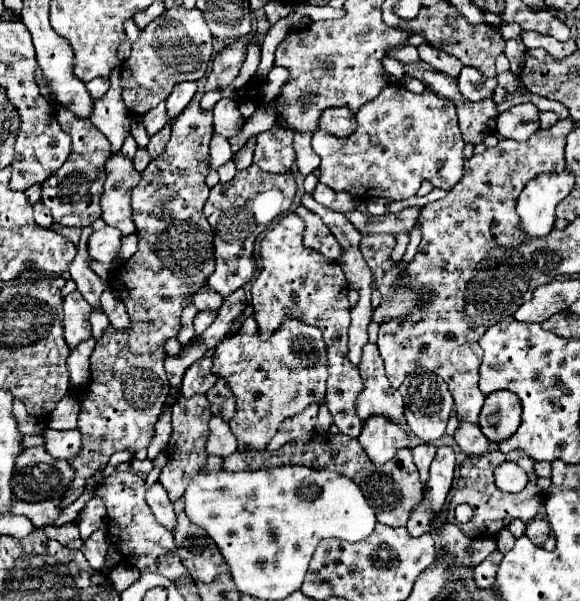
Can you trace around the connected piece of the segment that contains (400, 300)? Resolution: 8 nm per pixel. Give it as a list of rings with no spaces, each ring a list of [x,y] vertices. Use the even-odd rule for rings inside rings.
[[[367,235],[361,239],[363,257],[365,257],[367,265],[371,267],[373,279],[381,291],[381,305],[377,309],[373,309],[373,317],[371,317],[377,323],[383,323],[393,317],[409,317],[409,313],[413,313],[413,309],[417,309],[417,301],[421,297],[421,293],[413,293],[411,289],[405,289],[405,285],[401,285],[401,269],[405,269],[405,263],[391,261],[393,245],[395,245],[393,235]]]

